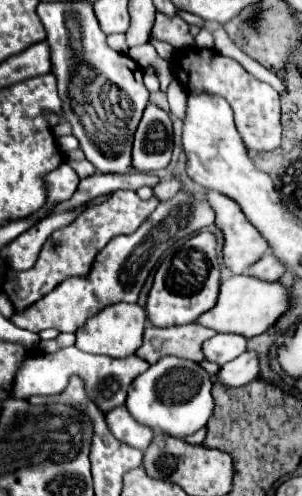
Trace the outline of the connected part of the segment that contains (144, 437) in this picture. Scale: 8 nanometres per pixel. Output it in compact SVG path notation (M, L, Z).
M125 406L113 408L105 416L107 416L107 424L109 424L109 428L111 428L111 432L115 434L117 440L121 440L121 442L125 442L125 444L129 444L133 448L139 448L139 450L145 450L147 444L151 444L151 440L153 440L151 428L139 424L127 412Z

